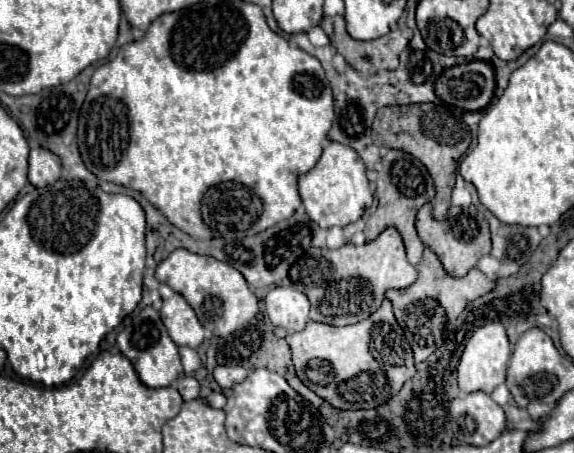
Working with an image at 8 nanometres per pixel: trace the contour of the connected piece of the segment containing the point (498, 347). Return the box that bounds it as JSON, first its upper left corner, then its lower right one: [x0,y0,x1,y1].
[458,322,510,394]

